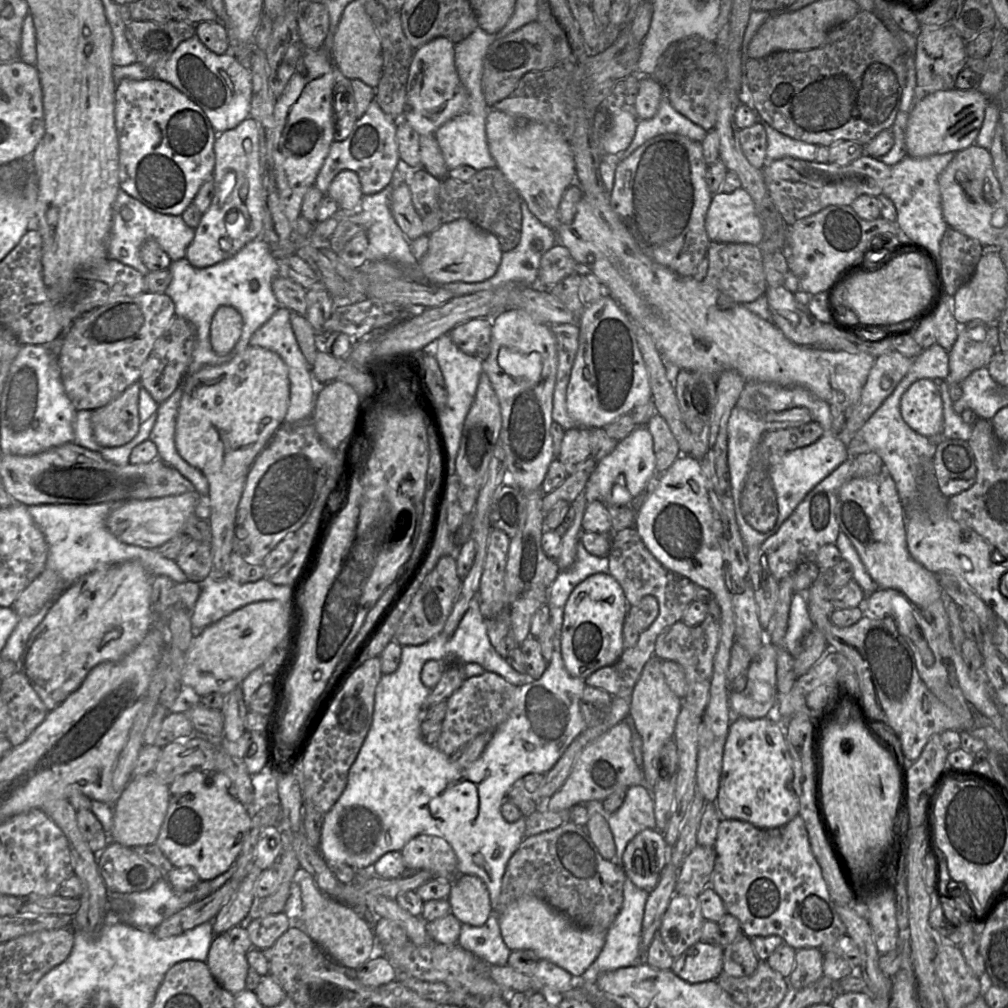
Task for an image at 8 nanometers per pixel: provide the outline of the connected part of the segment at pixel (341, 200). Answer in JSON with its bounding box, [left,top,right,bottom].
[327,170,363,211]

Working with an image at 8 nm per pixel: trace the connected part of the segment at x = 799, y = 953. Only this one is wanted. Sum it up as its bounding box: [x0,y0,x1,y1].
[787,948,824,989]

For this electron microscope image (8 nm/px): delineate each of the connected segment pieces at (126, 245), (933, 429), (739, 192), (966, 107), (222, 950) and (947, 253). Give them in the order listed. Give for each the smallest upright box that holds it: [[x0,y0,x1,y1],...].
[[107,189,195,276],[900,379,943,437],[705,188,762,245],[905,88,987,158],[206,933,246,996],[939,227,986,297]]

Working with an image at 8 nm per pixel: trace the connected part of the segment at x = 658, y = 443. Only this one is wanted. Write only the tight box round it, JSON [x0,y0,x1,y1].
[645,412,681,473]

